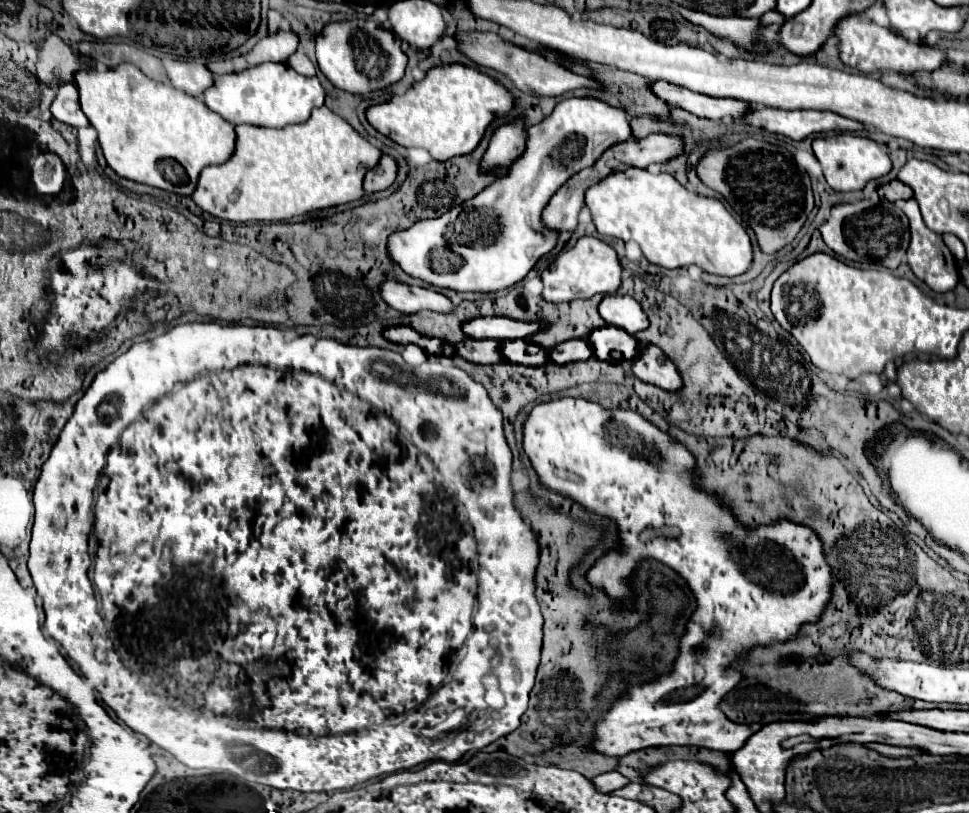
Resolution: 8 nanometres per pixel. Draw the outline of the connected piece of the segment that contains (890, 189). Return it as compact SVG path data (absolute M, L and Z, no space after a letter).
M899 180L881 184L881 186L877 188L877 194L879 194L881 200L889 200L889 202L895 202L895 200L907 200L907 198L913 196L911 188L905 186L903 182L899 182Z

